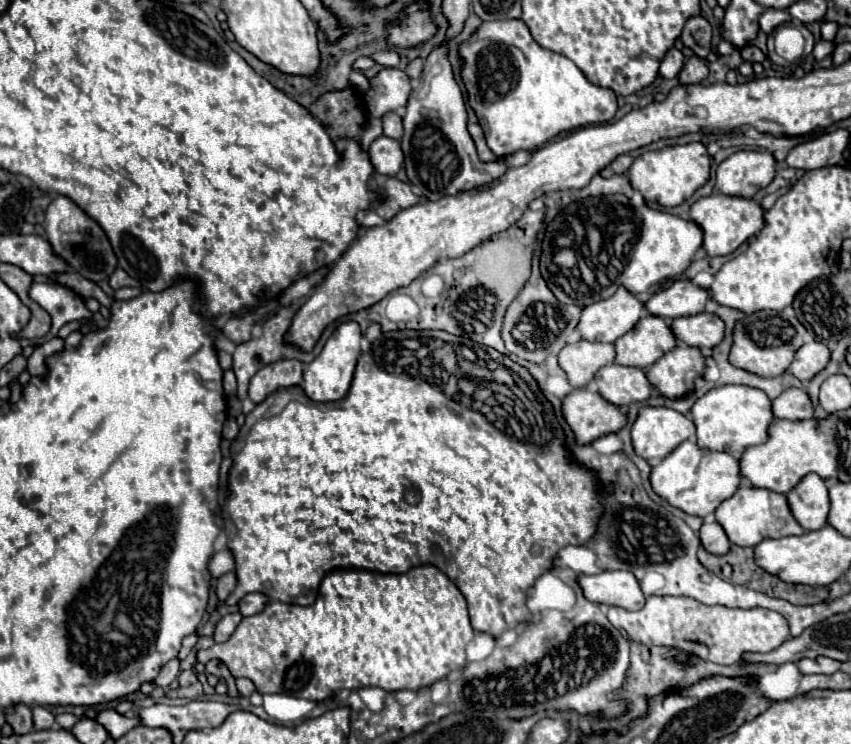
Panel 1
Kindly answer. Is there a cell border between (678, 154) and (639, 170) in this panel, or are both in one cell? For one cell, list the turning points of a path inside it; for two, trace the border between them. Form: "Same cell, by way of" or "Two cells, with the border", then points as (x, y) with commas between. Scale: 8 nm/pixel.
Same cell, by way of (678, 162), (670, 164), (660, 175)

